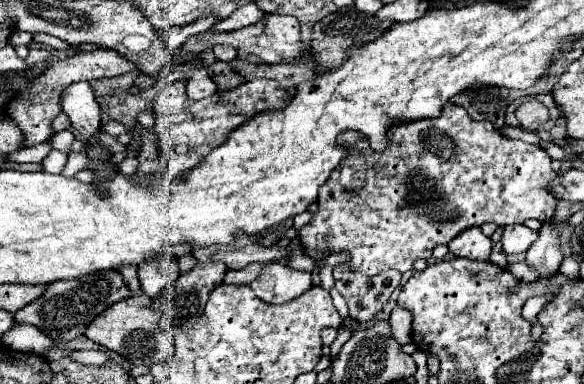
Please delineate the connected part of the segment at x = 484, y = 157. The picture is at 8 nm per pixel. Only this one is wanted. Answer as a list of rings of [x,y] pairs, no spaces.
[[[448,102],[444,104],[444,112],[438,116],[438,118],[424,118],[424,120],[410,120],[410,122],[400,122],[400,124],[392,124],[390,132],[388,132],[388,138],[390,138],[390,144],[386,146],[384,152],[376,152],[368,146],[368,140],[364,134],[360,132],[342,132],[338,136],[338,142],[342,144],[342,148],[348,150],[346,158],[338,164],[338,168],[332,170],[330,178],[326,180],[326,184],[320,188],[320,194],[318,194],[318,212],[312,216],[312,220],[300,230],[300,242],[302,246],[306,248],[318,248],[318,250],[332,250],[334,254],[336,252],[350,252],[350,260],[348,260],[348,266],[356,272],[362,272],[364,276],[376,276],[380,272],[386,272],[386,270],[400,270],[400,272],[408,272],[412,270],[412,264],[418,260],[418,258],[424,258],[428,260],[432,256],[432,250],[438,246],[438,244],[448,244],[454,236],[458,236],[462,230],[466,228],[472,228],[472,226],[482,226],[484,222],[494,222],[498,226],[506,226],[506,224],[522,224],[524,220],[528,218],[536,218],[540,222],[548,220],[554,210],[556,210],[556,198],[548,192],[550,188],[550,182],[556,178],[556,172],[552,170],[550,166],[550,156],[546,154],[546,150],[538,148],[538,146],[528,146],[526,142],[522,140],[510,140],[506,136],[500,134],[498,128],[494,128],[490,122],[476,122],[472,120],[464,108]]]

